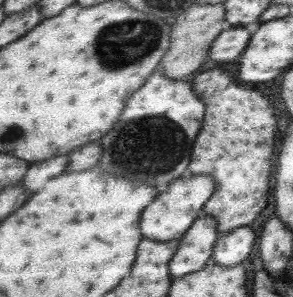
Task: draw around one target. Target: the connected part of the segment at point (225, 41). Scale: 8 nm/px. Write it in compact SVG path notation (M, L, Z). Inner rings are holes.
M233 26L223 30L211 43L211 48L207 51L208 60L213 62L235 62L243 57L243 51L249 43L251 28Z

